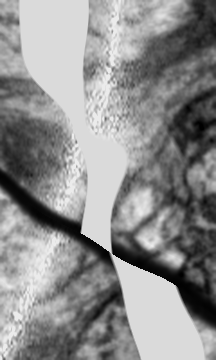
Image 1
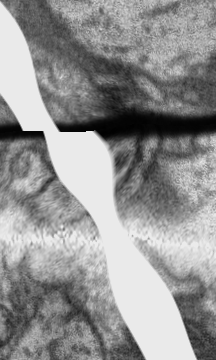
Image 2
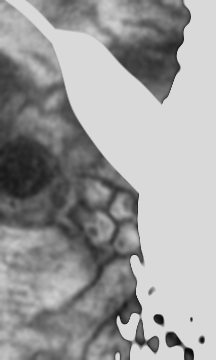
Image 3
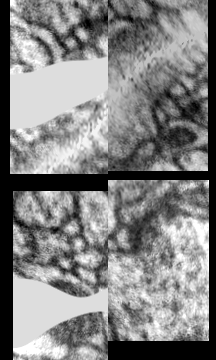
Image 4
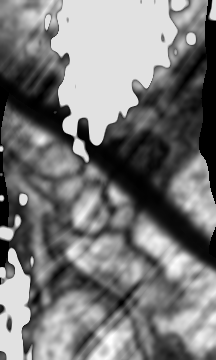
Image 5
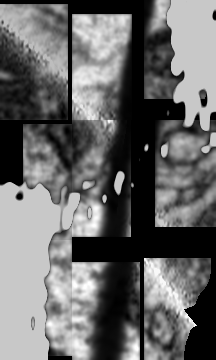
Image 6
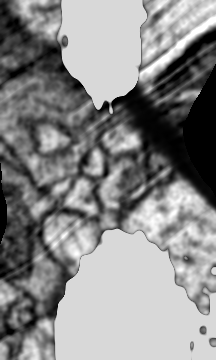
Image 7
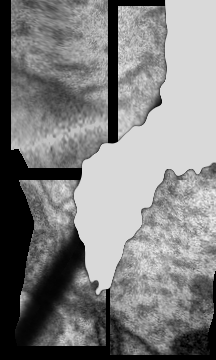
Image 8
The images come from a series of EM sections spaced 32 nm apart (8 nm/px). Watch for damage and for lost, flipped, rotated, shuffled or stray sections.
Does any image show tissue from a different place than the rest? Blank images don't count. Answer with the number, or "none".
4

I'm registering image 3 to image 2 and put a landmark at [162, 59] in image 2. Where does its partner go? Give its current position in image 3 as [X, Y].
[50, 57]

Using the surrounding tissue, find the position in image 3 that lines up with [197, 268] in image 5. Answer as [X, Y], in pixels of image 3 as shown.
[28, 300]

